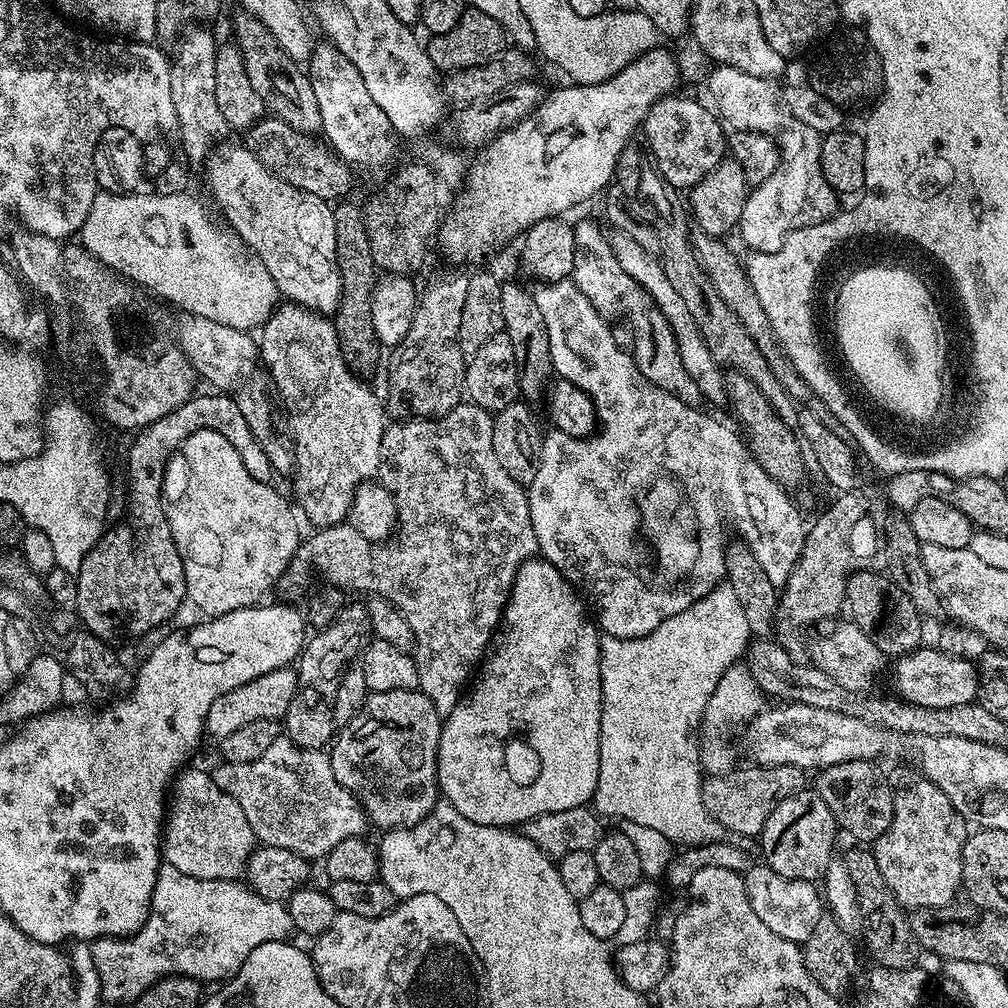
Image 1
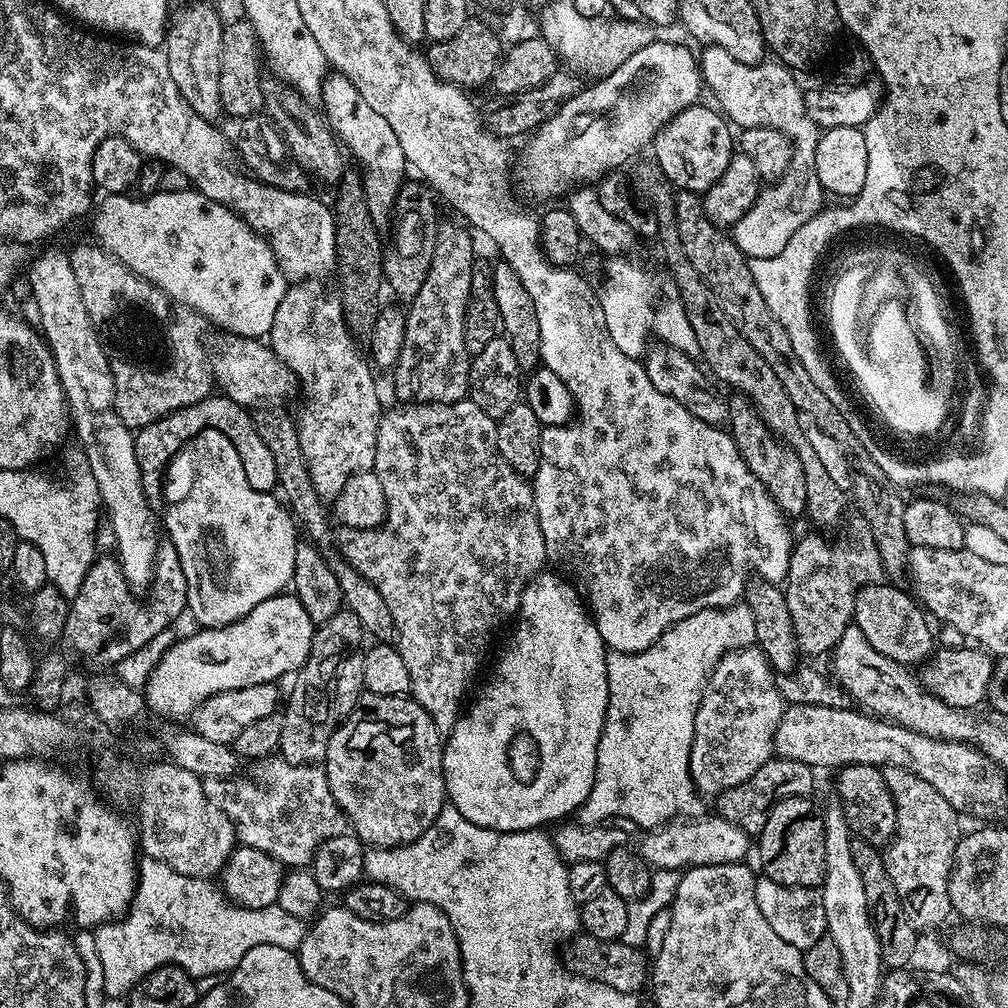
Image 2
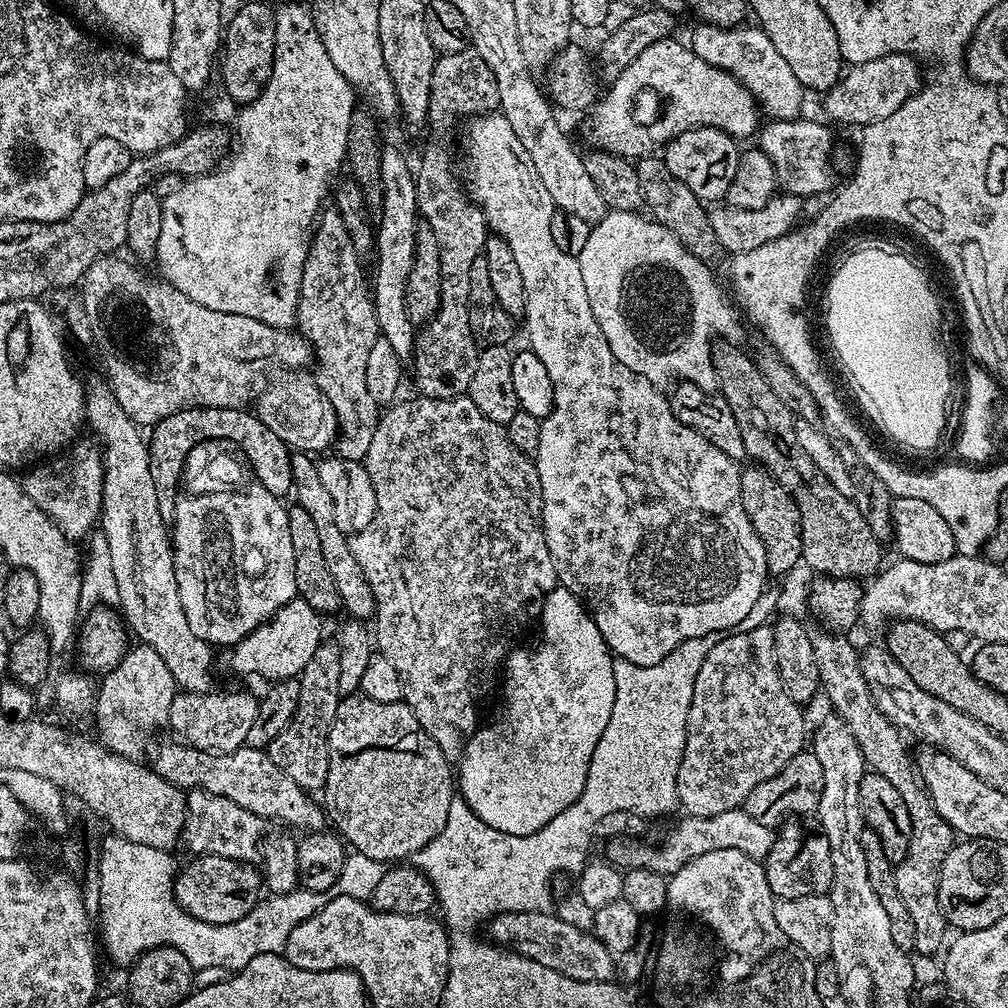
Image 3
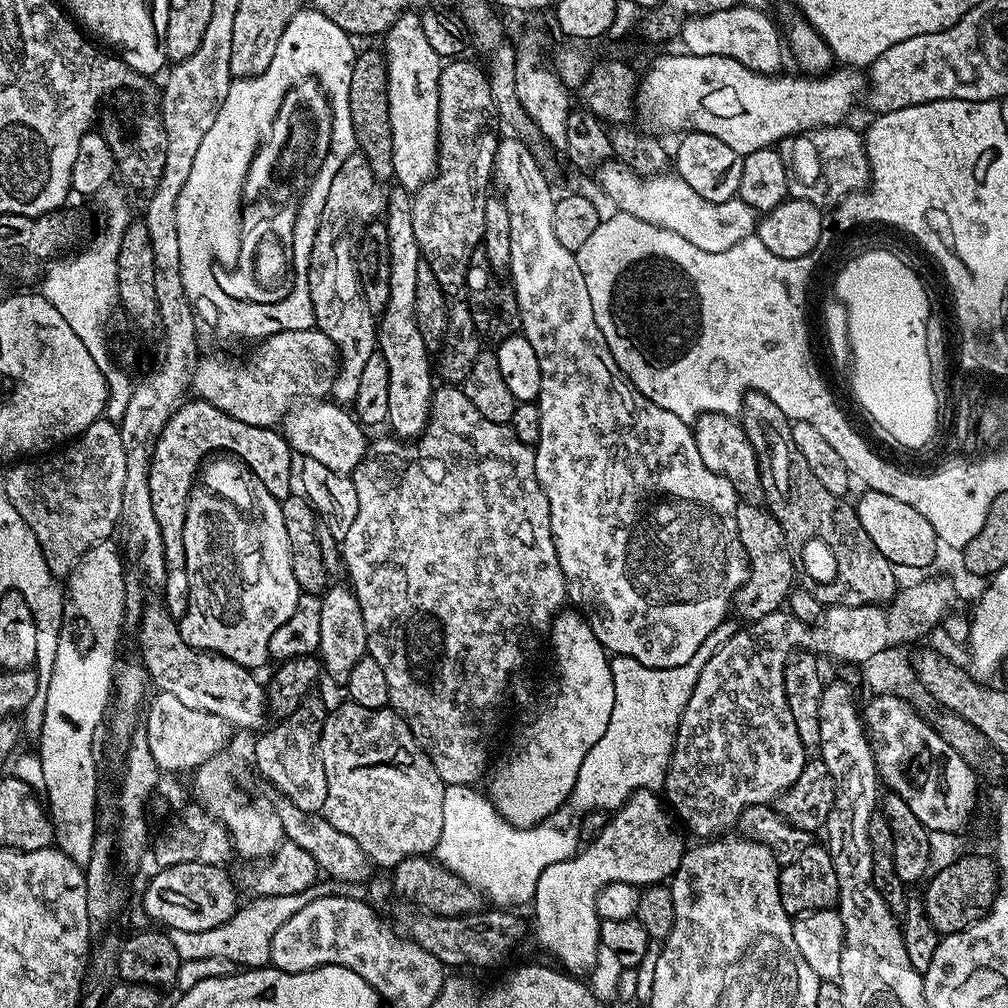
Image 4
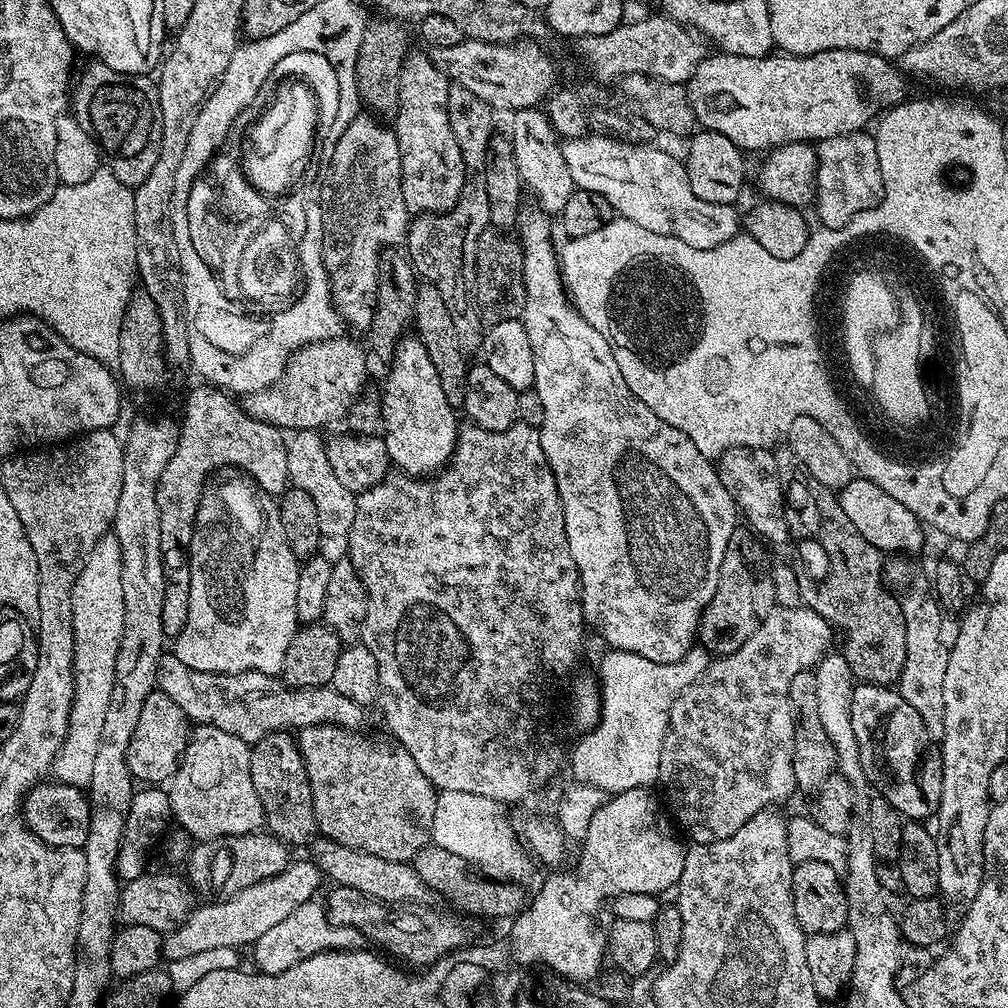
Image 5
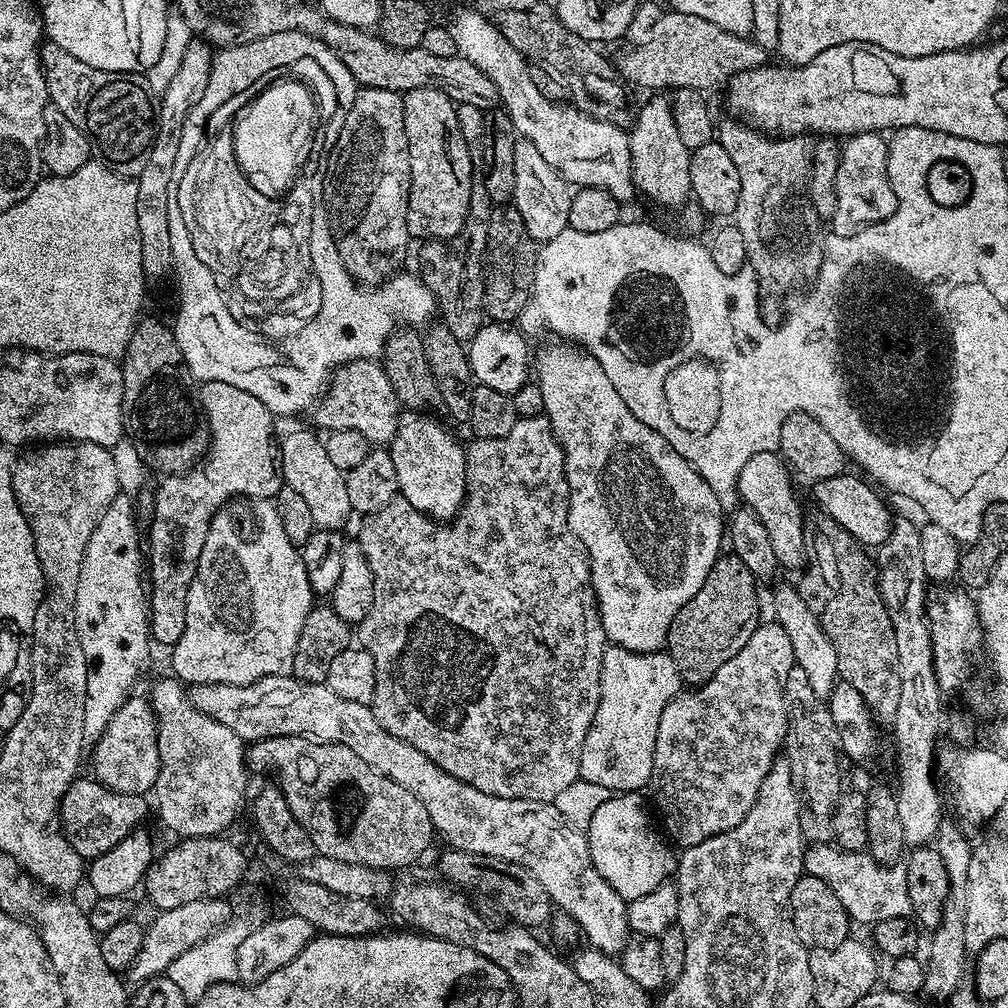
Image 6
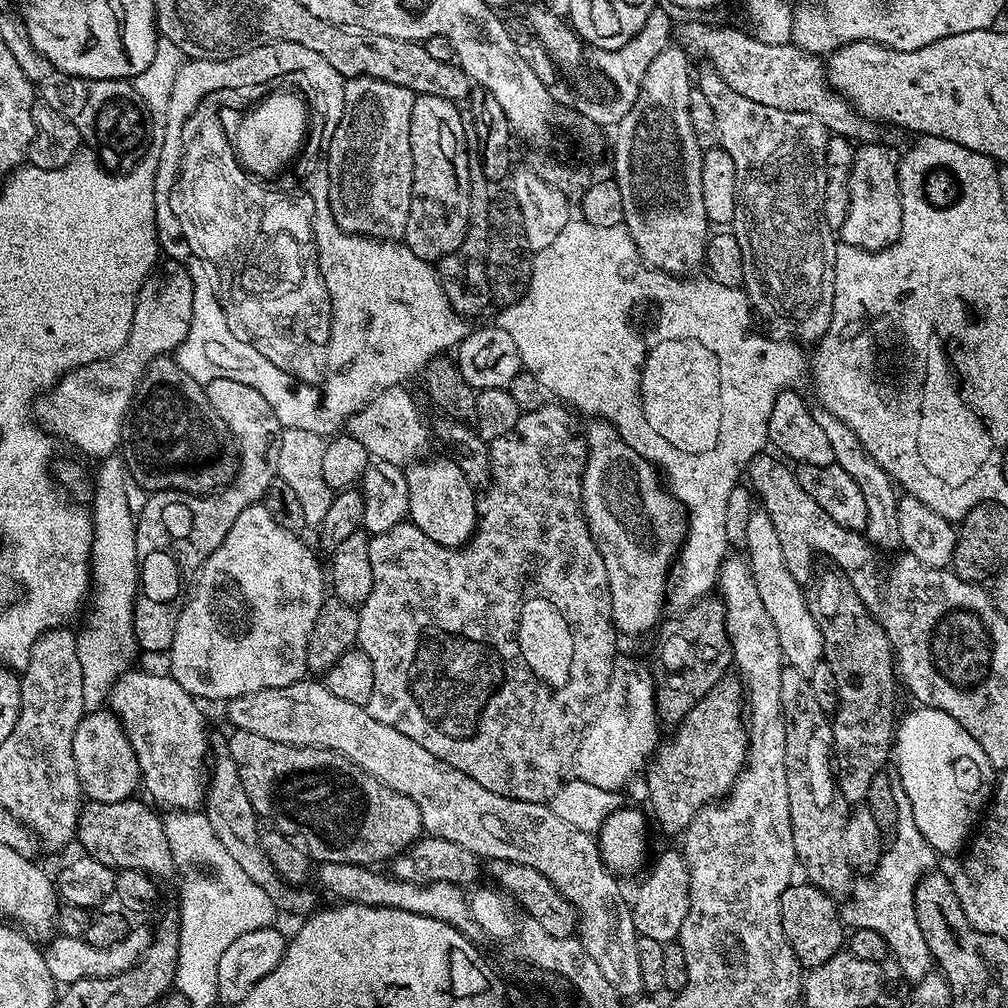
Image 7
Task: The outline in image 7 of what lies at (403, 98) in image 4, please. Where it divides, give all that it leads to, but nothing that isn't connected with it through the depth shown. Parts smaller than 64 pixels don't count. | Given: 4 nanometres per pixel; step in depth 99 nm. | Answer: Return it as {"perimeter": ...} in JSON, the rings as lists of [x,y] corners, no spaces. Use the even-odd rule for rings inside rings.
{"perimeter":[[[417,96],[414,110],[410,114],[410,150],[414,158],[414,178],[412,179],[412,201],[406,222],[403,243],[407,244],[418,258],[429,262],[439,262],[446,254],[454,254],[466,238],[468,219],[472,213],[472,191],[470,190],[470,166],[468,146],[470,141],[462,130],[461,109],[453,101],[441,96]]]}

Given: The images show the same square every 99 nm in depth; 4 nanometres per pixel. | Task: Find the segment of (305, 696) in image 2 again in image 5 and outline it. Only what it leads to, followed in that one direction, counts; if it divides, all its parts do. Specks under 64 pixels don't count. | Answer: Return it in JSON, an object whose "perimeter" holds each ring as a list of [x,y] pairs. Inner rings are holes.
{"perimeter":[[[291,731],[271,732],[260,739],[257,744],[251,745],[250,779],[254,781],[254,790],[258,790],[258,798],[262,802],[264,824],[271,835],[279,838],[283,844],[307,845],[317,835],[316,815],[312,805],[312,791],[308,785],[308,775],[304,772],[304,759],[300,753],[297,737]]]}

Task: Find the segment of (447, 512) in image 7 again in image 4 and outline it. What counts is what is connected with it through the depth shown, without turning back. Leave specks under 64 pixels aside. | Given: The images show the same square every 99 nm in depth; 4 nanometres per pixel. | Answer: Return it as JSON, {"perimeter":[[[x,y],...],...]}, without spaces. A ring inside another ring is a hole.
{"perimeter":[[[399,186],[393,187],[388,196],[388,210],[382,226],[390,238],[390,302],[386,304],[386,310],[379,313],[376,330],[378,354],[386,358],[390,370],[390,406],[386,424],[400,438],[415,438],[424,433],[428,415],[432,412],[434,391],[434,364],[428,361],[430,353],[414,314],[414,293],[418,290],[422,257],[414,238],[412,197],[413,193]]]}

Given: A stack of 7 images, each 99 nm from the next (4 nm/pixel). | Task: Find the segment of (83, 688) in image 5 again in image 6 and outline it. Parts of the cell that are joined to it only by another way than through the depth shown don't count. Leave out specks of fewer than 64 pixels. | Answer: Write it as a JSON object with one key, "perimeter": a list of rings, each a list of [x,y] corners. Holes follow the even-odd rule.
{"perimeter":[[[127,495],[110,502],[106,514],[96,520],[94,534],[86,542],[78,594],[74,598],[74,622],[82,654],[86,654],[86,714],[82,714],[85,741],[95,742],[110,726],[110,718],[128,699],[144,663],[148,660],[150,625],[146,601],[146,580],[142,575],[140,538],[132,518],[134,504]]]}

